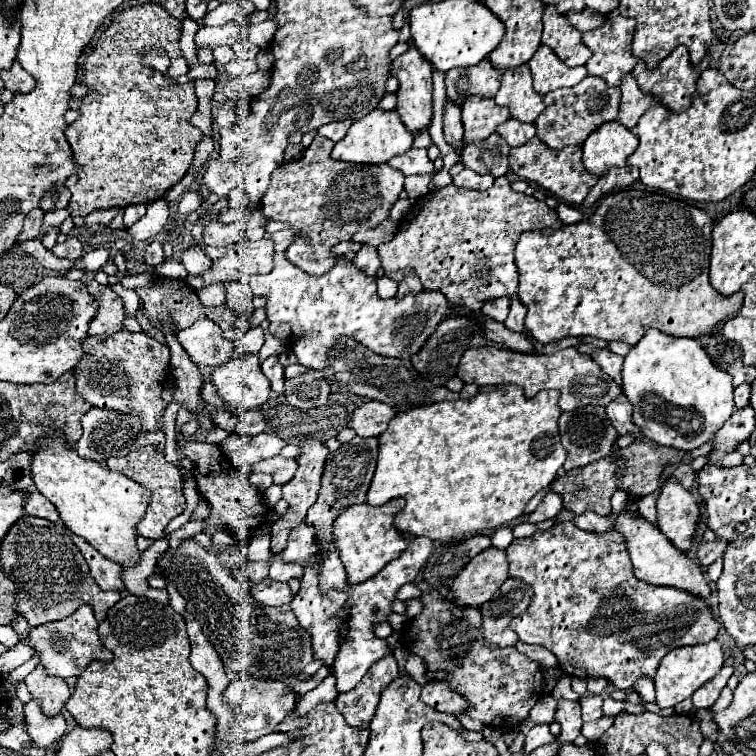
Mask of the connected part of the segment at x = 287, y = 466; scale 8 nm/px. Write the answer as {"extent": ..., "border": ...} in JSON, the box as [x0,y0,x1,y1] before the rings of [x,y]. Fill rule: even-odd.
{"extent":[263,457,297,485],"border":[[[269,457],[269,459],[265,459],[265,463],[269,463],[269,467],[263,473],[271,475],[273,477],[273,483],[277,483],[277,485],[287,483],[295,475],[295,471],[297,471],[297,461],[295,459]]]}

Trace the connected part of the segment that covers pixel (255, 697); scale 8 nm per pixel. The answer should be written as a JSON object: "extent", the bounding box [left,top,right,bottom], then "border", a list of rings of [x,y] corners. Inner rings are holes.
{"extent":[223,677,297,743],"border":[[[253,677],[233,679],[227,685],[223,697],[235,711],[235,727],[233,727],[231,735],[227,737],[233,743],[253,743],[259,737],[263,737],[267,733],[273,733],[275,727],[287,717],[287,713],[297,703],[297,695],[291,693],[287,683],[267,681],[267,679],[253,679]]]}

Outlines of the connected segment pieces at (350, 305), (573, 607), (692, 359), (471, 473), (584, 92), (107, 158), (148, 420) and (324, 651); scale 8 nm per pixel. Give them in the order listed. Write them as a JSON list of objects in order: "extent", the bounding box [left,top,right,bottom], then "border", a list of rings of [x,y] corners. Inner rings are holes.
[{"extent":[251,229,451,370],"border":[[[283,229],[271,235],[275,243],[273,269],[267,275],[251,275],[251,289],[255,295],[267,297],[269,321],[285,321],[291,325],[291,349],[299,363],[313,370],[329,367],[329,347],[343,337],[353,337],[367,349],[397,357],[411,359],[427,341],[431,331],[451,315],[451,303],[439,291],[423,289],[419,295],[405,295],[403,299],[381,299],[377,295],[375,279],[359,273],[359,269],[339,257],[337,265],[325,275],[309,275],[285,259],[287,241],[293,239],[291,229]]]},{"extent":[505,521,721,689],"border":[[[573,521],[567,523],[557,523],[547,531],[537,531],[531,537],[525,539],[513,539],[511,545],[505,549],[507,553],[507,561],[509,561],[509,577],[515,577],[523,583],[527,583],[533,589],[533,597],[531,597],[531,607],[527,607],[527,611],[523,615],[517,615],[511,621],[511,629],[519,635],[519,639],[523,643],[529,645],[543,645],[547,647],[559,661],[559,667],[565,675],[575,675],[575,677],[605,677],[609,679],[617,689],[631,689],[631,685],[635,683],[635,679],[639,675],[647,675],[653,677],[661,659],[675,647],[683,647],[683,645],[697,645],[697,643],[707,643],[711,639],[717,637],[721,625],[713,615],[713,609],[707,605],[705,599],[699,599],[699,595],[687,595],[687,591],[679,591],[677,587],[655,587],[649,583],[643,583],[639,579],[635,579],[633,566],[629,559],[629,553],[625,545],[625,539],[617,533],[617,531],[607,531],[607,533],[589,533],[589,531],[581,531]]]},{"extent":[621,329,735,451],"border":[[[649,329],[647,335],[643,335],[643,339],[635,347],[631,347],[631,351],[625,355],[621,377],[623,377],[621,385],[623,393],[633,405],[633,421],[639,425],[639,429],[647,439],[665,447],[691,451],[707,443],[713,437],[713,433],[725,425],[725,421],[733,415],[735,409],[731,375],[711,363],[699,339],[663,335],[663,331]]]},{"extent":[367,385,565,541],"border":[[[517,385],[477,393],[471,399],[441,401],[398,413],[385,433],[379,435],[377,469],[367,493],[369,505],[403,497],[405,507],[395,515],[395,527],[411,535],[425,535],[433,541],[462,540],[487,529],[499,529],[519,519],[531,497],[547,487],[565,461],[559,439],[559,391],[539,391],[527,399]]]},{"extent":[537,75,621,149],"border":[[[587,75],[579,85],[571,89],[557,89],[543,97],[545,109],[537,117],[537,137],[551,149],[561,149],[567,145],[583,145],[583,141],[589,137],[591,131],[595,131],[599,125],[617,119],[621,89],[609,87],[603,79],[595,75]]]},{"extent":[65,1,205,217],"border":[[[145,1],[137,7],[127,7],[113,13],[111,23],[95,35],[89,47],[81,51],[77,75],[83,75],[83,85],[89,91],[79,99],[79,119],[65,131],[67,141],[73,149],[73,157],[81,167],[79,173],[71,175],[65,183],[65,187],[71,191],[69,207],[73,217],[87,217],[95,209],[151,203],[163,197],[163,193],[173,187],[191,167],[195,145],[205,137],[201,129],[191,125],[191,117],[197,113],[199,105],[195,95],[195,81],[191,79],[183,85],[169,85],[165,79],[165,75],[179,77],[187,75],[189,71],[179,49],[179,35],[181,21],[169,15],[165,7],[159,7],[159,3]],[[147,47],[161,47],[169,55],[171,65],[165,75],[145,65],[143,49]]]},{"extent":[73,327,169,431],"border":[[[121,327],[119,331],[115,331],[111,335],[103,335],[103,339],[99,339],[99,335],[89,335],[83,341],[83,357],[79,359],[77,367],[73,369],[73,375],[75,375],[77,393],[81,395],[81,399],[91,403],[93,407],[139,415],[145,431],[161,431],[165,427],[163,413],[167,409],[167,403],[163,401],[161,391],[163,391],[163,383],[169,375],[169,347],[159,343],[157,339],[149,337],[147,333],[143,333],[143,331],[133,333],[127,327]]]},{"extent":[291,569,347,667],"border":[[[305,569],[305,575],[303,575],[303,579],[301,579],[301,589],[297,591],[297,595],[295,595],[295,599],[291,601],[291,609],[293,609],[293,613],[297,615],[297,619],[299,619],[299,623],[301,623],[301,627],[311,635],[311,643],[313,643],[313,659],[315,661],[325,661],[325,667],[331,667],[331,663],[333,663],[333,659],[335,659],[335,653],[337,653],[337,643],[339,643],[339,639],[337,639],[337,629],[331,625],[331,623],[327,623],[327,619],[331,617],[331,615],[335,615],[341,607],[343,607],[343,603],[345,603],[345,599],[347,599],[347,595],[345,593],[339,593],[339,591],[329,591],[327,595],[321,595],[319,593],[319,587],[317,587],[317,577],[315,577],[317,573],[315,573],[315,569]]]}]

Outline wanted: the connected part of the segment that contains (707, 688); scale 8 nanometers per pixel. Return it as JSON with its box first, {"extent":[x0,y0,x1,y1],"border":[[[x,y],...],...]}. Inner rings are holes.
{"extent":[693,665,734,709],"border":[[[724,665],[721,671],[711,679],[707,681],[703,687],[699,687],[695,693],[693,693],[693,705],[697,709],[701,707],[711,707],[713,703],[717,701],[719,697],[719,691],[727,685],[727,681],[734,674],[734,667]]]}

